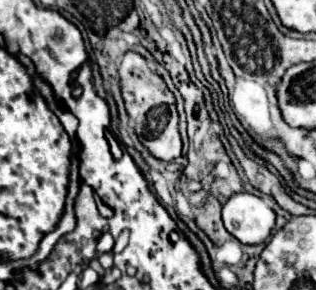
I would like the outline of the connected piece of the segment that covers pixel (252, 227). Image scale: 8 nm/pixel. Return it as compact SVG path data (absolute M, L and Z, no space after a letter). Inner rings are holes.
M242 191L228 199L222 209L222 221L240 243L258 245L270 237L276 213L258 195Z

